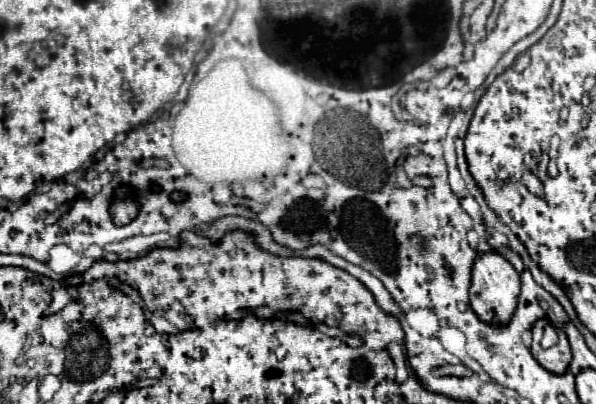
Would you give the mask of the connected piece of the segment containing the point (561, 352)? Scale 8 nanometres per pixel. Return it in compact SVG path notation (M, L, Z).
M543 317L543 319L537 319L535 325L533 325L533 345L531 345L531 353L533 357L551 373L565 373L569 363L571 363L571 347L569 347L569 341L567 341L567 335L563 333L563 329L557 329L559 333L559 341L557 345L549 347L549 349L543 349L539 345L539 339L543 335L543 327L547 325L549 321Z

